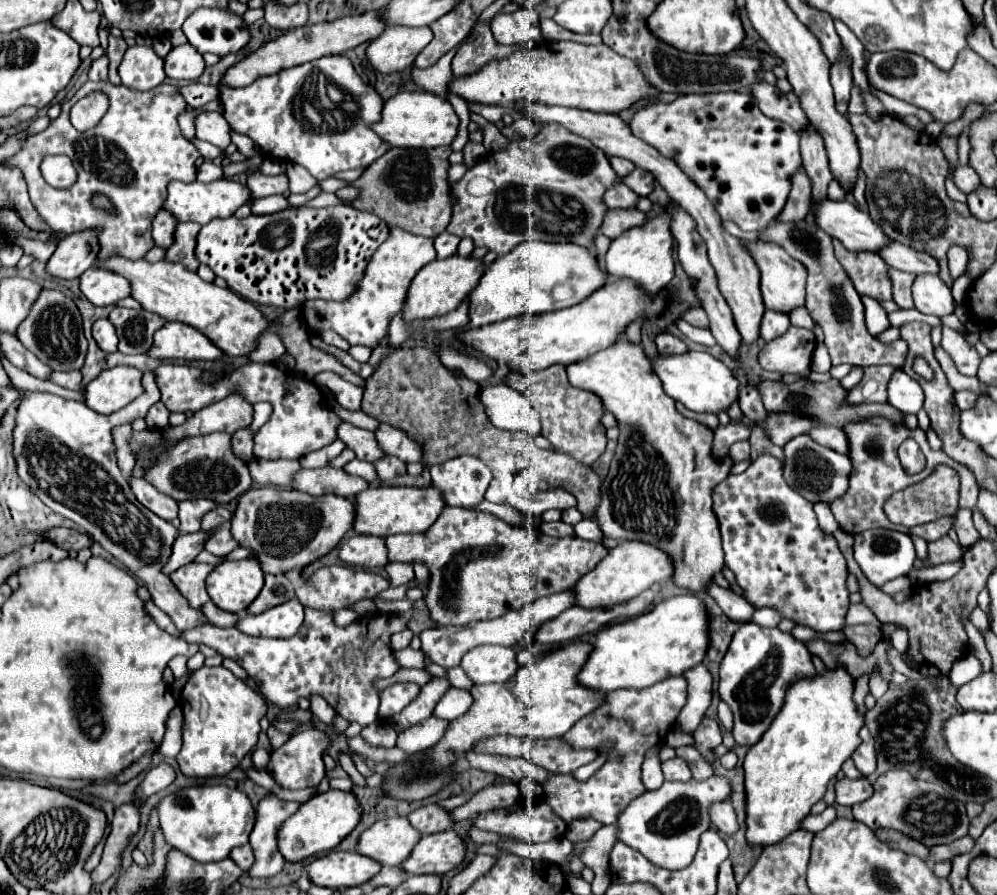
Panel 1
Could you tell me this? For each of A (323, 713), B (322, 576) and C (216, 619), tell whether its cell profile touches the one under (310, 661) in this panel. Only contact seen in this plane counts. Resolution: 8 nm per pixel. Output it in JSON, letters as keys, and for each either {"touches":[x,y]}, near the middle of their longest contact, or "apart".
{"A":{"touches":[326,701]},"B":{"touches":[318,609]},"C":{"touches":[220,626]}}

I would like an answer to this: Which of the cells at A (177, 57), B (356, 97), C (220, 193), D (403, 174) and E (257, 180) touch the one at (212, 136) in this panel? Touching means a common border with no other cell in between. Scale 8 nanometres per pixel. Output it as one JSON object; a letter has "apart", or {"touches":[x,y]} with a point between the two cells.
{"A":"apart","B":{"touches":[227,121]},"C":"apart","D":"apart","E":"apart"}

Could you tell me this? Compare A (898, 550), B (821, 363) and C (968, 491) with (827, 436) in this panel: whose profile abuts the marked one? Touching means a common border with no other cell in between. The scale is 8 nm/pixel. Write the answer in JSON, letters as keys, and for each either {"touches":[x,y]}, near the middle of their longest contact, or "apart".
{"A":"apart","B":"apart","C":{"touches":[847,440]}}

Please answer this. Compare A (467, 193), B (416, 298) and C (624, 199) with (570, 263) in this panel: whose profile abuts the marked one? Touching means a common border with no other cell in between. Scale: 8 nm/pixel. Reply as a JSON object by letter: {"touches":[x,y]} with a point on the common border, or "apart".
{"A":{"touches":[551,242]},"B":{"touches":[477,283]},"C":"apart"}

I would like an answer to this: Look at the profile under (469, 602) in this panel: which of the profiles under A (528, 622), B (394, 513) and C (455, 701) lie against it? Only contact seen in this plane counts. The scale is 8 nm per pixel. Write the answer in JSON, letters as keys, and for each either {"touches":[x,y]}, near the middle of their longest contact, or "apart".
{"A":{"touches":[506,612]},"B":{"touches":[418,532]},"C":"apart"}

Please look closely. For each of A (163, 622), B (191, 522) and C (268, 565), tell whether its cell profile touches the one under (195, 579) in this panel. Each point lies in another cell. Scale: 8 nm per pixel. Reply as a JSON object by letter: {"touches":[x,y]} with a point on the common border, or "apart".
{"A":"apart","B":"apart","C":"apart"}

